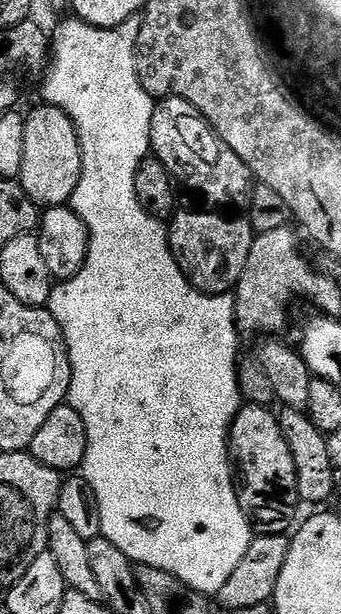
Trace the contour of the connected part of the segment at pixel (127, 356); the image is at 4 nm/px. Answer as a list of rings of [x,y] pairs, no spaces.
[[[134,16],[125,19],[125,23],[112,29],[97,29],[78,19],[70,20],[61,22],[56,27],[55,33],[53,29],[53,36],[49,41],[49,64],[45,69],[47,78],[43,81],[42,100],[48,105],[65,111],[65,115],[69,115],[69,119],[75,124],[83,152],[81,183],[77,183],[77,191],[73,191],[69,205],[85,223],[87,233],[91,237],[89,251],[81,271],[77,271],[73,279],[56,284],[52,288],[49,302],[49,310],[62,329],[63,344],[71,361],[72,381],[69,404],[77,411],[77,415],[81,415],[85,423],[87,450],[81,466],[81,475],[87,480],[89,487],[93,487],[93,495],[97,499],[97,507],[101,515],[102,536],[107,537],[109,543],[113,543],[113,547],[120,549],[133,563],[169,571],[169,575],[173,575],[190,589],[215,595],[221,587],[225,587],[229,575],[237,571],[237,563],[241,563],[245,551],[249,551],[249,543],[253,536],[245,511],[241,511],[239,506],[237,481],[233,476],[232,462],[229,460],[231,424],[241,408],[241,400],[239,401],[241,330],[235,319],[235,298],[231,295],[209,297],[205,293],[198,293],[187,282],[181,267],[175,261],[168,226],[148,215],[141,207],[141,203],[137,203],[135,172],[139,164],[151,153],[151,120],[157,104],[156,98],[147,94],[145,87],[141,87],[135,70],[135,44],[139,34],[138,18]]]

